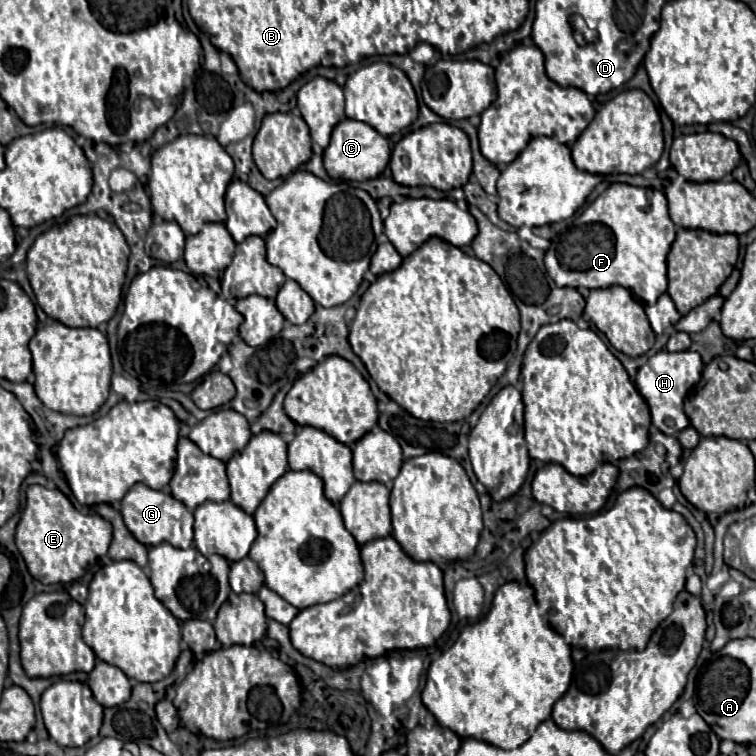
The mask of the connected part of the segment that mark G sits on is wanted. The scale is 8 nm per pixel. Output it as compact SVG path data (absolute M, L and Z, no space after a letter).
M137 483L121 501L121 515L127 523L127 529L139 539L139 543L153 547L159 543L169 543L179 549L193 545L193 513L177 501L173 495L163 491L153 491L143 483Z

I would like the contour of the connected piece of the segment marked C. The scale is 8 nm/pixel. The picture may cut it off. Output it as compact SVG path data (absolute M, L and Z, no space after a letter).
M343 119L333 135L331 135L331 143L324 150L323 163L327 169L327 175L331 179L347 179L347 181L367 181L367 179L375 179L383 173L383 169L389 163L389 141L387 137L379 135L371 125L355 121L355 119Z

